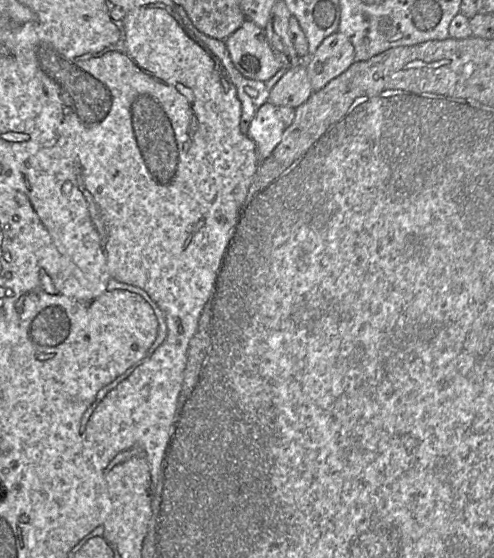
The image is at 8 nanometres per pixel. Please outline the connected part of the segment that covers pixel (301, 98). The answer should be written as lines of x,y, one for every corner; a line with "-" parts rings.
305,62
290,67
270,89
268,102
276,107
287,106
293,109
304,103
312,94

